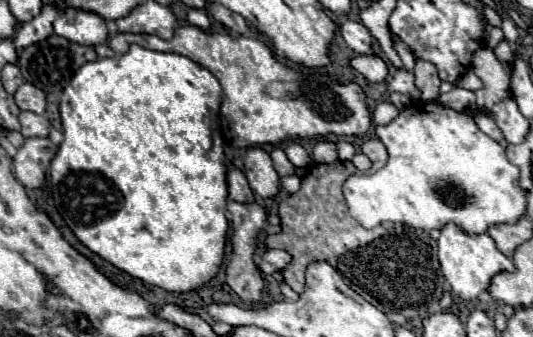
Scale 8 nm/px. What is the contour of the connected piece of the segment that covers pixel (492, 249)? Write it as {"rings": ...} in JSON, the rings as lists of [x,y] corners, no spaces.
{"rings":[[[446,224],[438,238],[438,258],[442,266],[442,274],[452,286],[452,292],[458,294],[462,300],[476,300],[480,294],[490,288],[490,280],[498,272],[514,272],[514,262],[504,256],[490,234],[466,234],[456,224]]]}

